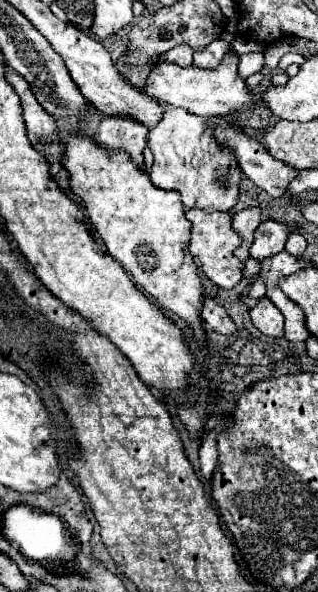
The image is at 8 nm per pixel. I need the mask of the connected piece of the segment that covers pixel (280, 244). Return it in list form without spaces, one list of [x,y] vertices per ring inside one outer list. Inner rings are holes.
[[[263,221],[257,231],[255,231],[255,241],[251,245],[251,257],[253,259],[265,259],[271,255],[277,255],[279,251],[283,251],[287,237],[297,231],[297,225],[287,225],[281,221]]]

